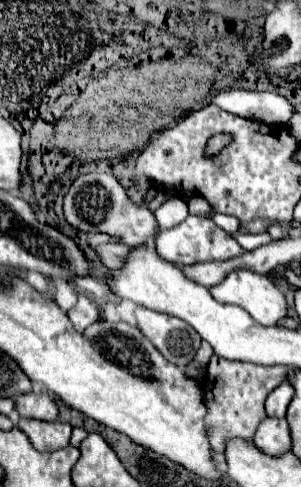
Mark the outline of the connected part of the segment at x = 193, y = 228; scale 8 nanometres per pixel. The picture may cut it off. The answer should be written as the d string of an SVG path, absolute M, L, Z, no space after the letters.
M187 216L181 224L177 224L171 230L159 230L155 244L157 244L157 254L169 262L175 262L177 266L195 264L195 262L211 262L211 260L229 260L229 258L237 258L245 254L245 248L233 236L217 228L213 220L199 218L199 216Z

